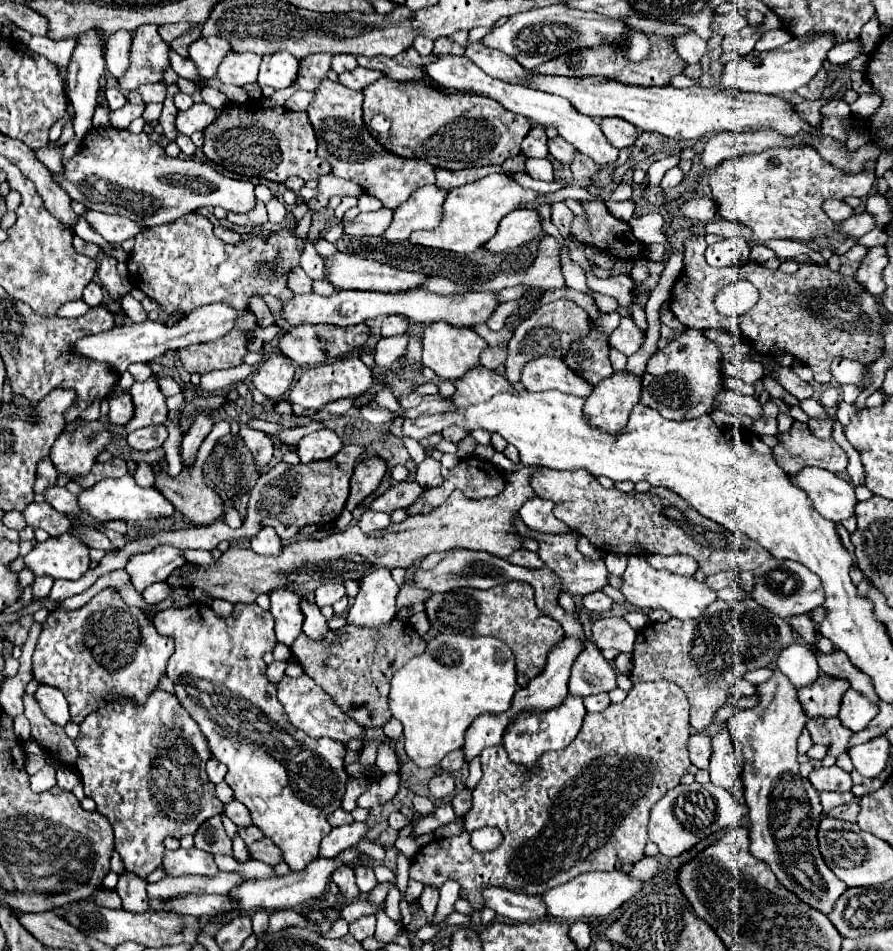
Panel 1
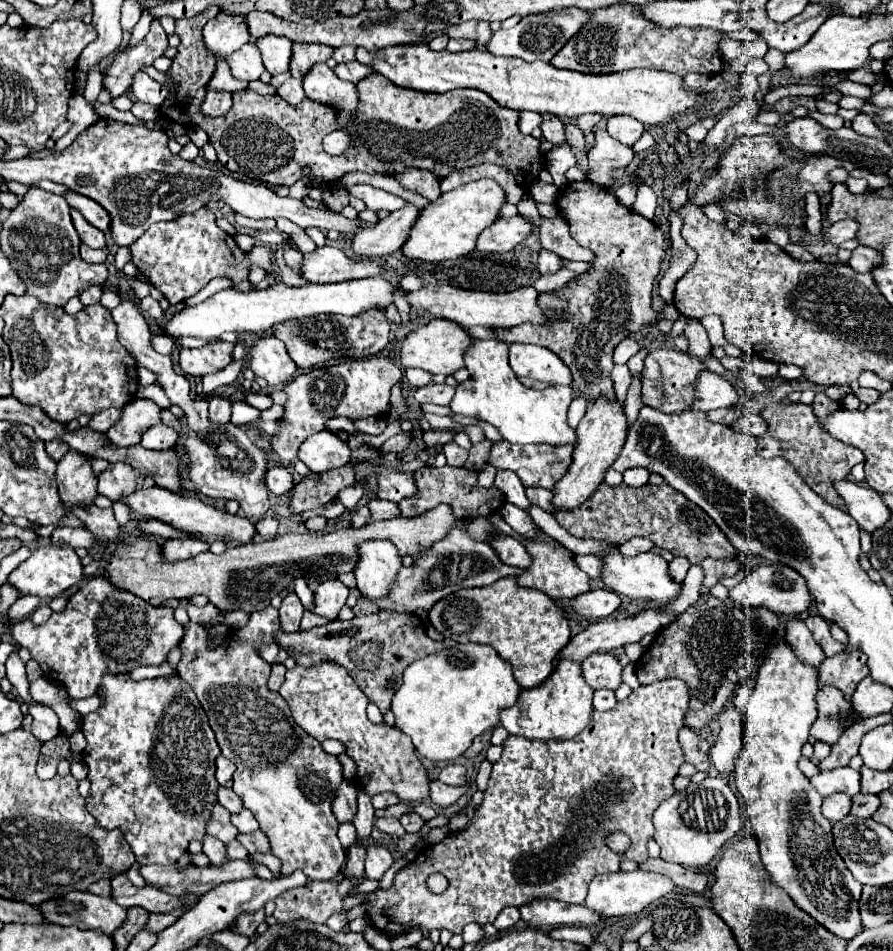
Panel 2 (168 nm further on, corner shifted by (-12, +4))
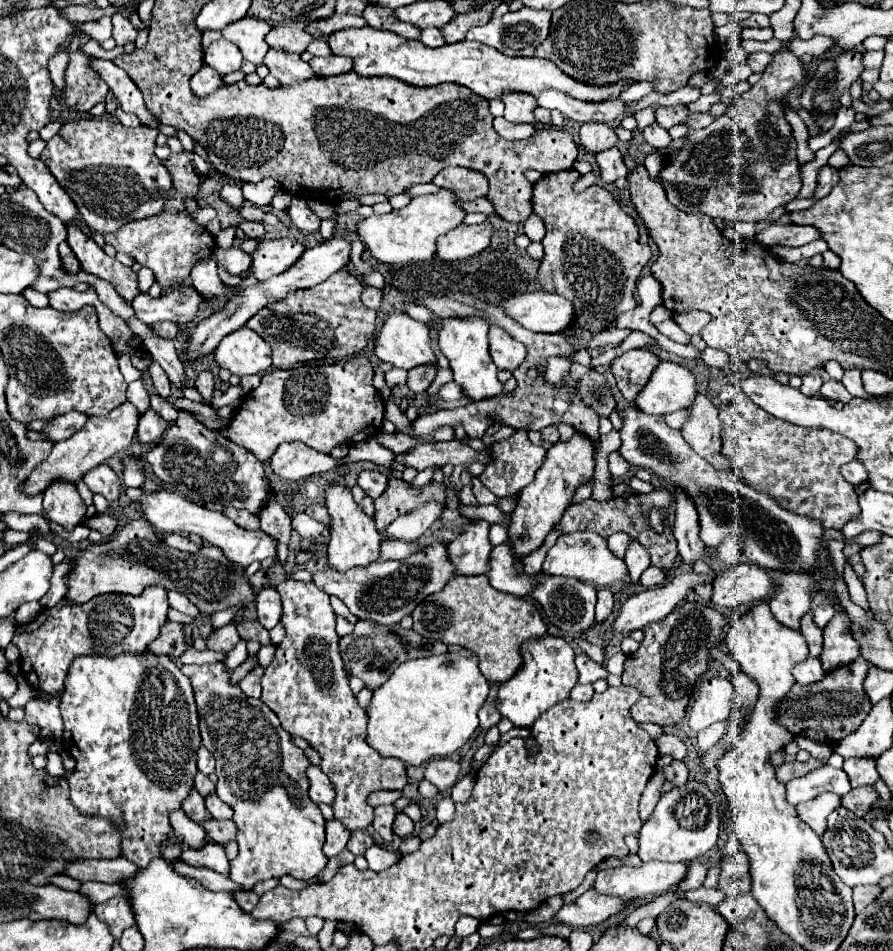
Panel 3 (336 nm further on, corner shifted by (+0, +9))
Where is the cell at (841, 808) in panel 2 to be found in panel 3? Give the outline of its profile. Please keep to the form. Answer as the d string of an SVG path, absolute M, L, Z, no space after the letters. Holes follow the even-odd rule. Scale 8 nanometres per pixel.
M824 792L824 794L820 794L820 796L816 796L816 798L808 800L808 802L798 804L796 810L798 810L798 816L800 816L808 826L812 826L818 836L822 836L824 830L826 830L826 818L828 818L828 814L830 814L832 810L836 810L836 808L840 806L840 800L842 800L842 798L840 798L838 794Z

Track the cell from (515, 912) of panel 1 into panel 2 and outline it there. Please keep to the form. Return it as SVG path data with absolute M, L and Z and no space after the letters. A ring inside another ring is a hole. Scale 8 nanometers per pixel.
M546 899L540 903L528 903L528 907L520 907L520 915L528 925L534 927L558 927L558 925L576 925L576 927L590 927L602 919L600 913L582 907L560 903L554 899Z

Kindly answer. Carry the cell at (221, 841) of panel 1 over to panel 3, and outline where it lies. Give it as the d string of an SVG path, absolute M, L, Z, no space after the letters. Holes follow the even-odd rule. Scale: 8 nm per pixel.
M192 790L190 792L190 796L182 802L182 810L186 812L186 816L188 818L192 818L194 822L206 822L208 818L212 818L210 814L208 814L208 810L206 810L206 806L204 806L204 798L196 792L196 790Z

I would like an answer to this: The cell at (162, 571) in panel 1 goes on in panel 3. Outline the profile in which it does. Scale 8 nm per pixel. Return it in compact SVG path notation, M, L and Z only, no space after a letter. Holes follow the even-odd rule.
M168 534L164 538L164 542L172 548L178 548L178 550L184 550L184 552L198 552L200 550L194 542L190 542L186 536L180 536L180 534Z

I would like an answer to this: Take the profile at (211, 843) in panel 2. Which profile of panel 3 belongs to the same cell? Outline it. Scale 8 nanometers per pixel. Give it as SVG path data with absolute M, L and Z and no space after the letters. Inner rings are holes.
M178 810L176 814L172 812L170 818L172 818L174 830L180 834L180 838L182 838L182 842L184 842L186 846L190 846L190 848L200 848L200 846L206 842L208 836L204 834L202 826L196 824L196 822L192 822L182 810Z

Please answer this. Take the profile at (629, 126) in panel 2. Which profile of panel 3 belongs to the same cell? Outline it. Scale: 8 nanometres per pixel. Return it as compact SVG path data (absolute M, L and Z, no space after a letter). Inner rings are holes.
M586 122L580 128L580 142L588 152L600 152L618 144L618 134L612 126L602 122Z

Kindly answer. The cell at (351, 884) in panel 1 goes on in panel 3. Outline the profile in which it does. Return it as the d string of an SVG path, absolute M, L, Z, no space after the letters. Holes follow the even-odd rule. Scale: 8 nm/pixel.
M326 822L326 844L324 844L324 854L328 858L334 858L336 854L340 854L346 848L346 842L350 838L350 832L338 822Z

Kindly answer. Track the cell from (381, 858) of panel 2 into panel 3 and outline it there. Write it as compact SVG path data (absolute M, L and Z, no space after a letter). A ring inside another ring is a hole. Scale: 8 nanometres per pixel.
M356 830L356 832L352 832L352 838L348 840L348 850L354 854L354 856L364 856L364 852L370 848L374 844L374 838L368 834L368 832L364 832L364 830Z

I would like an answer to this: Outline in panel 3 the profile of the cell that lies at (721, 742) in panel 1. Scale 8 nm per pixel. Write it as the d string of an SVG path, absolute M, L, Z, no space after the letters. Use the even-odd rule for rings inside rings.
M720 676L702 678L696 700L694 700L694 704L690 708L690 716L688 716L690 728L700 732L700 730L708 728L710 724L728 718L732 694L734 694L734 690L732 690L730 680L724 680Z

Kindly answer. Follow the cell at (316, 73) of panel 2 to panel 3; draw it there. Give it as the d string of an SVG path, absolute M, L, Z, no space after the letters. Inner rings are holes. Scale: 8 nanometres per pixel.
M274 48L268 50L264 64L270 68L270 74L276 76L280 80L280 84L284 84L284 86L292 86L296 82L310 80L316 76L314 70L310 68L310 64L304 62L298 54L290 54L290 52L274 50Z

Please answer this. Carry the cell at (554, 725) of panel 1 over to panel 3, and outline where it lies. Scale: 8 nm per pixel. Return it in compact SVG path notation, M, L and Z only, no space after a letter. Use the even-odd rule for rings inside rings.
M544 636L538 640L528 640L522 644L524 664L512 676L512 680L498 686L498 696L494 706L518 728L530 728L540 714L544 714L554 704L568 700L570 690L578 682L578 670L574 666L574 650L564 638Z

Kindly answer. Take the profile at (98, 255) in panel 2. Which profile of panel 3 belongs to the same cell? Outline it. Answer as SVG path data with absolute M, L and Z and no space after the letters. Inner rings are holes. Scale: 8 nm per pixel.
M66 240L60 244L60 256L62 256L62 262L64 262L64 266L68 268L68 272L78 272L78 270L80 270L80 264L76 262L76 258L74 258L74 254L72 254L72 248L68 246Z

